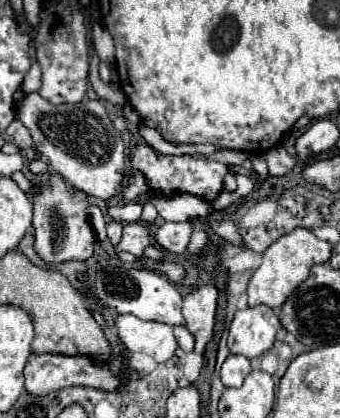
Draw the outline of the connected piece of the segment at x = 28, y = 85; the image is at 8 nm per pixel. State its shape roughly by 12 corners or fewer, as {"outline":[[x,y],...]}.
{"outline":[[34,43],[30,45],[32,67],[26,73],[22,89],[26,94],[41,87],[40,67],[36,63]]}

